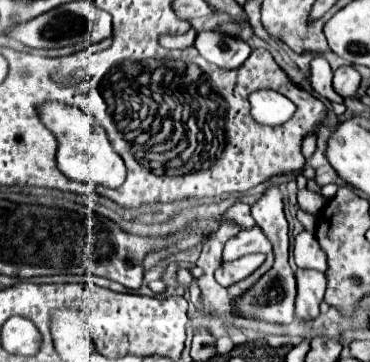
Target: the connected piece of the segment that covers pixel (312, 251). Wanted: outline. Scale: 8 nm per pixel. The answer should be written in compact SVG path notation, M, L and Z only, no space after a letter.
M303 230L295 236L295 264L299 268L311 268L319 272L327 270L327 258L313 232Z

